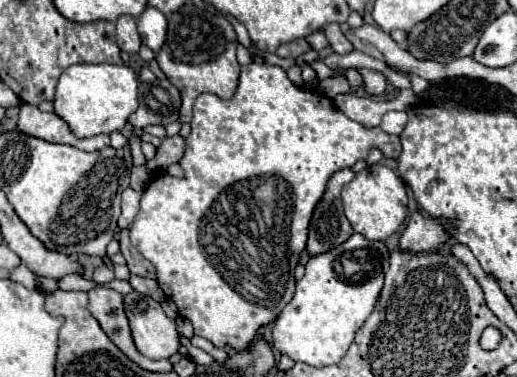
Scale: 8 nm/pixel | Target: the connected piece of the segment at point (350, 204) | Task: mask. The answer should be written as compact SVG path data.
M379 163L357 173L355 179L343 187L341 199L353 231L361 233L369 241L385 241L407 217L407 191L401 177L393 169Z

